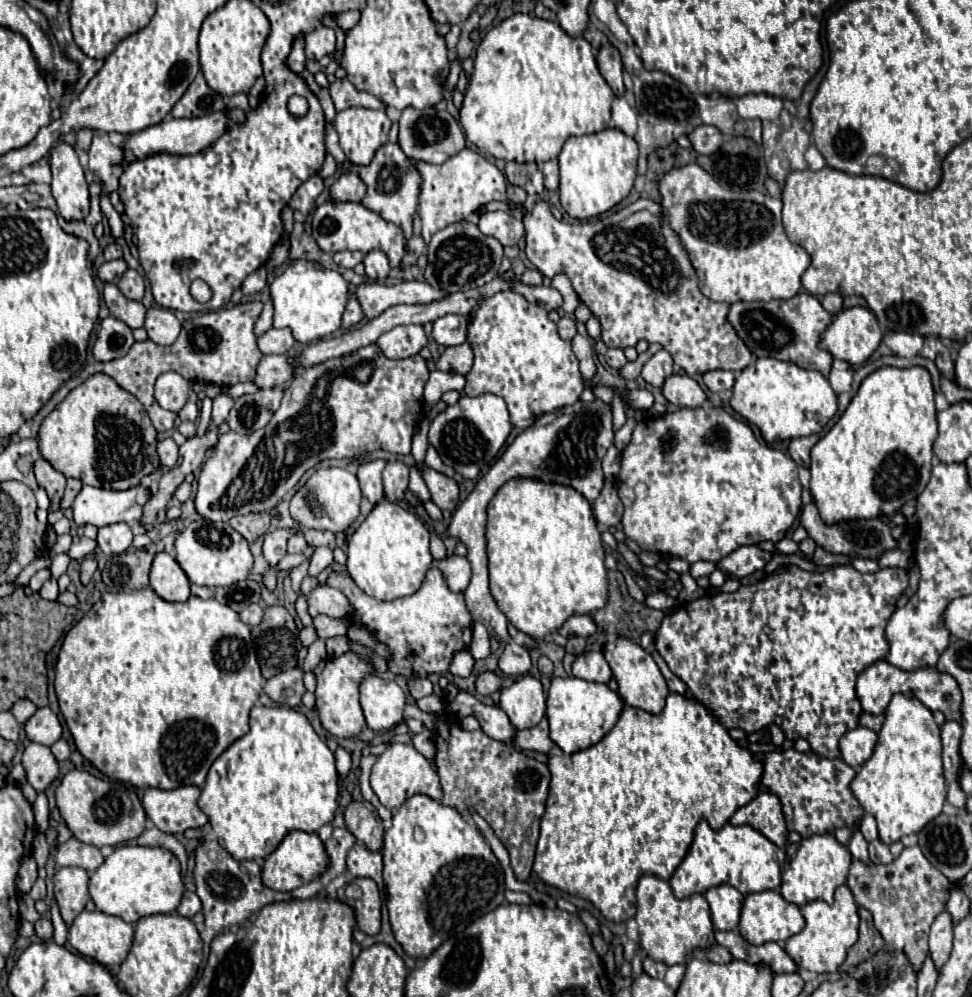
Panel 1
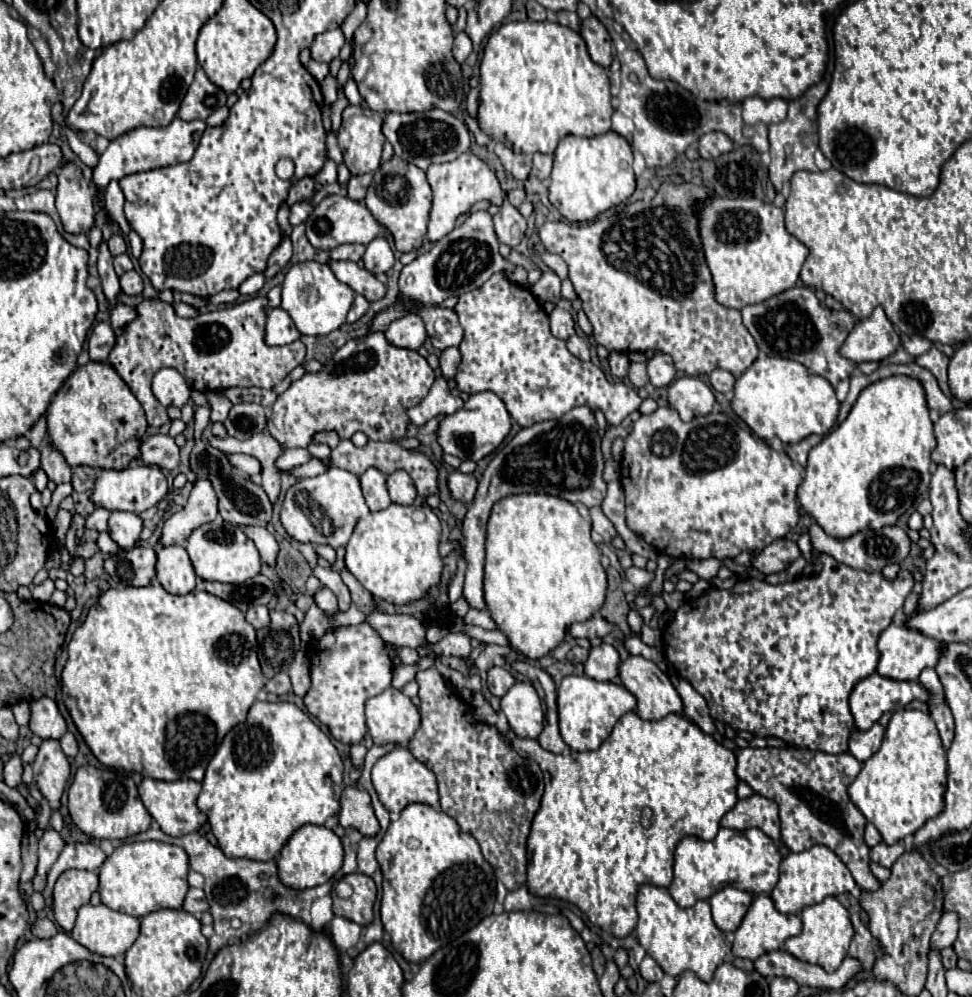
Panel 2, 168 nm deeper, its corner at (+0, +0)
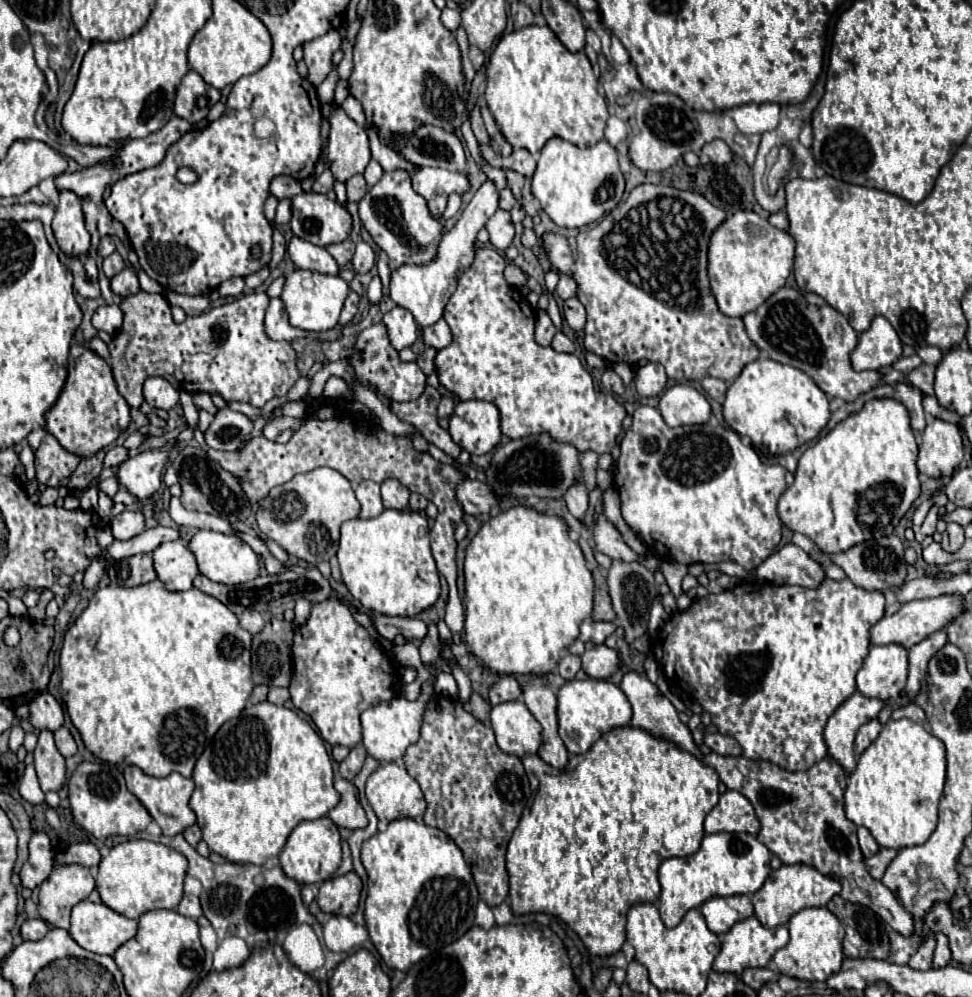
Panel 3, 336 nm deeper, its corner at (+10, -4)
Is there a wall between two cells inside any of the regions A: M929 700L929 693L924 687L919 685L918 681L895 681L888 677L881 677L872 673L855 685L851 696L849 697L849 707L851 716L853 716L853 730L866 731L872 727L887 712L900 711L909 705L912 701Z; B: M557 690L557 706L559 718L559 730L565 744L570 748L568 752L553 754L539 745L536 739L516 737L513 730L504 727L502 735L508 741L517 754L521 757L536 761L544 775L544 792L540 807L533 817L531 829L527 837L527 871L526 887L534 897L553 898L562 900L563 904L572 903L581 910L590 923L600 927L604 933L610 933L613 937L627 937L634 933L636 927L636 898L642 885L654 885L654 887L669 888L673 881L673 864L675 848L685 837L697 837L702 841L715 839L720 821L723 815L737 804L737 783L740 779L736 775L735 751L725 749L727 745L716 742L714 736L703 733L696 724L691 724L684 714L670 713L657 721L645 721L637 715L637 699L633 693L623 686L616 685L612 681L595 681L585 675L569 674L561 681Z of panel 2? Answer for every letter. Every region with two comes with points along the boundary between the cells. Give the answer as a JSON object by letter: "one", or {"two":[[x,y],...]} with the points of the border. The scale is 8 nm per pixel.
{"A":"one","B":{"two":[[635,711],[630,710],[626,712],[612,726],[609,734],[595,750],[570,750]]}}

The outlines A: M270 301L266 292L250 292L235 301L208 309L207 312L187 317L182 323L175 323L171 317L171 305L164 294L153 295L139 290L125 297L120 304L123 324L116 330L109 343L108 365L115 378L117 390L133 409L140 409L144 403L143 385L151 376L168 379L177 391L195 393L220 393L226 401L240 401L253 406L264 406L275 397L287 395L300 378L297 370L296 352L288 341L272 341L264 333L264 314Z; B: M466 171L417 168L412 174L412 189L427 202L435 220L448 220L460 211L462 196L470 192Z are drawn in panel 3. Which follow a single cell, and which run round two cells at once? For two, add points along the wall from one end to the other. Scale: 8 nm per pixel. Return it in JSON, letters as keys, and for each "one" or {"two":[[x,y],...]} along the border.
{"A":"one","B":{"two":[[461,196],[453,192],[446,199],[445,209],[440,215],[442,219]]}}

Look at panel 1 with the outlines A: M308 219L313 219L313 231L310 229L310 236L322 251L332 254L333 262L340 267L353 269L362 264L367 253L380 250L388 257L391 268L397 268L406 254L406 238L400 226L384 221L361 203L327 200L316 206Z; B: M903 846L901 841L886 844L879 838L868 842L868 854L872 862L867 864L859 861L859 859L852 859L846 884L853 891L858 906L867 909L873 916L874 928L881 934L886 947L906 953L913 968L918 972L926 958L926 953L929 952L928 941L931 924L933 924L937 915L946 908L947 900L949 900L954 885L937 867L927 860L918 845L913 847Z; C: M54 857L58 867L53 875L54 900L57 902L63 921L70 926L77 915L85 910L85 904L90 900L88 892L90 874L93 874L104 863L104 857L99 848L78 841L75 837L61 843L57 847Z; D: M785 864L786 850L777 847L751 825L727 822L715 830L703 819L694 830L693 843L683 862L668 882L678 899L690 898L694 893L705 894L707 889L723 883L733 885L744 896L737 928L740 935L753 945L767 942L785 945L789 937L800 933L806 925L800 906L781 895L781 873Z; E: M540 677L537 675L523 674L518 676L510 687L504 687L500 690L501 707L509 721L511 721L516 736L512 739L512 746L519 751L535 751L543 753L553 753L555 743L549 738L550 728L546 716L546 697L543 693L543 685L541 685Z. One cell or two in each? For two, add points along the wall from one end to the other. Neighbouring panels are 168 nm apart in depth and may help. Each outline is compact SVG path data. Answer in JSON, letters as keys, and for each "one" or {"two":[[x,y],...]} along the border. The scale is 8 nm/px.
{"A":{"two":[[332,254],[343,249],[360,250],[365,254]]},"B":{"two":[[904,847],[890,862],[871,862]]},"C":{"two":[[58,867],[66,865],[80,866],[90,873]]},"D":{"two":[[779,890],[765,889],[751,892],[744,896]]},"E":{"two":[[544,716],[537,724],[516,730]]}}

